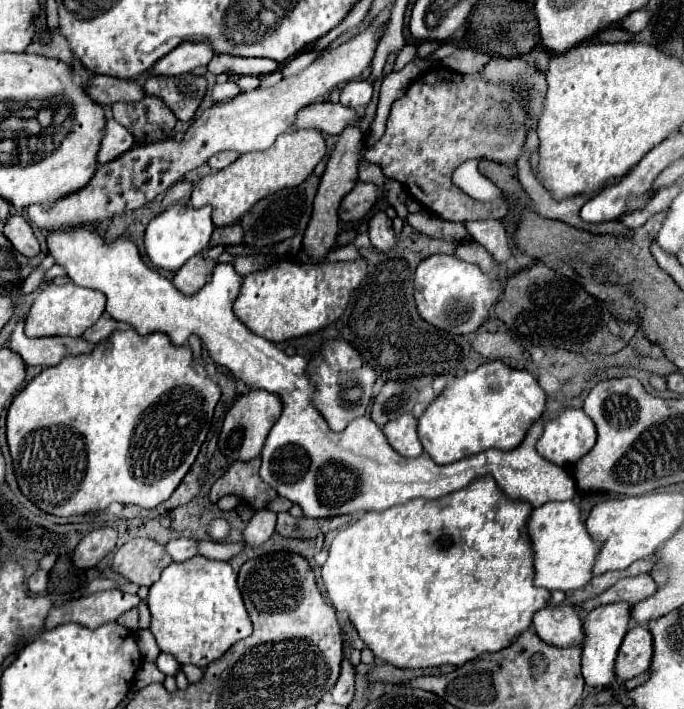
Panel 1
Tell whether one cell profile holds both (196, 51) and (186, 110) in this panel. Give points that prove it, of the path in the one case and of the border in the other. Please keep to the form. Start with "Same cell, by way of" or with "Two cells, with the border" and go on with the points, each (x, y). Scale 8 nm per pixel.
Two cells, with the border (143, 80), (150, 77), (178, 76), (181, 74), (193, 73)

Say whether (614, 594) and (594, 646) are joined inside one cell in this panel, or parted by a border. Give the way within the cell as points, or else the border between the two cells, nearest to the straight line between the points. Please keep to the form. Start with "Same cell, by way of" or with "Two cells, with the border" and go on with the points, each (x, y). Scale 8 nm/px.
Two cells, with the border (583, 614), (589, 613), (591, 610), (594, 610), (599, 606), (618, 604), (619, 602), (626, 602), (631, 605)

